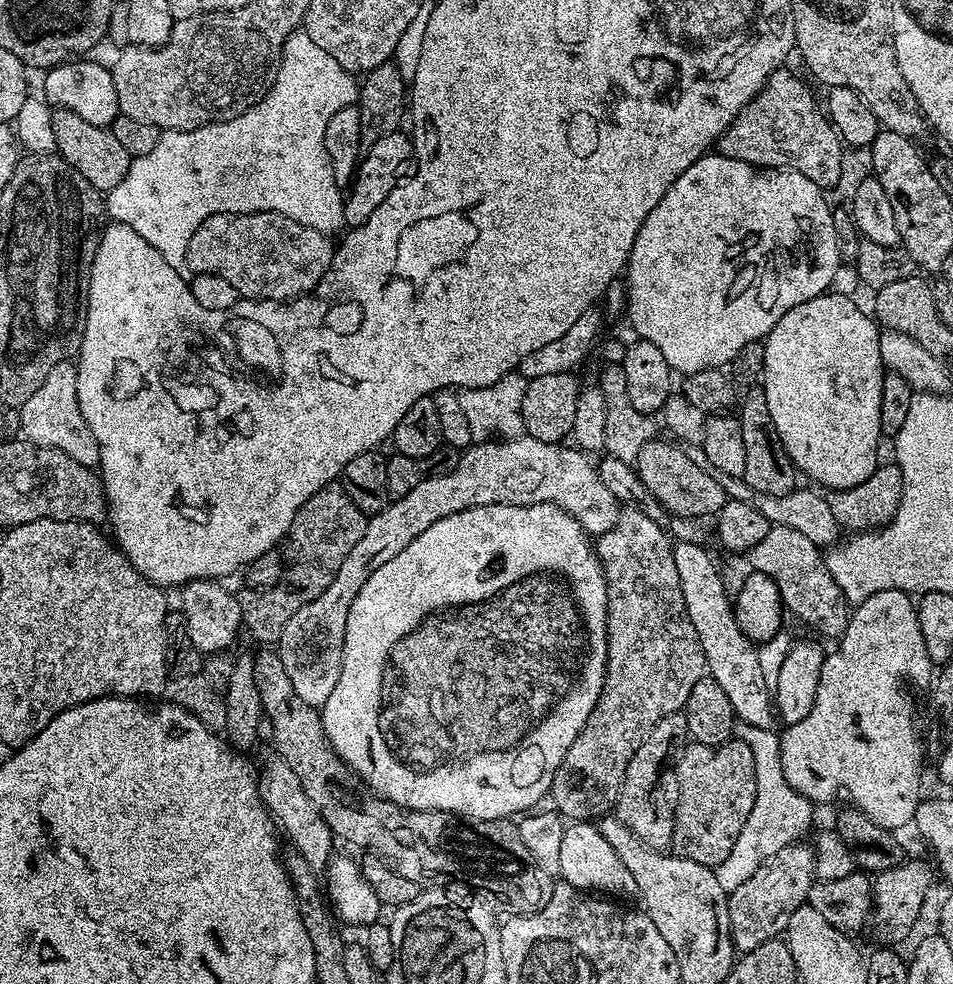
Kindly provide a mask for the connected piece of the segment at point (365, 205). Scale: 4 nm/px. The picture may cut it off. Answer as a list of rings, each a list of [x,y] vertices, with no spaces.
[[[404,130],[385,132],[378,138],[378,142],[374,142],[374,146],[366,149],[360,163],[356,165],[350,187],[344,196],[345,225],[352,230],[362,227],[366,218],[370,218],[370,214],[374,214],[374,210],[378,210],[378,206],[386,202],[386,198],[395,188],[415,175],[416,151],[412,145],[411,135]]]

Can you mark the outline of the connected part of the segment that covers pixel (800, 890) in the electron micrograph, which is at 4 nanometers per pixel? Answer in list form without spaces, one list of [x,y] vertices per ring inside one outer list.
[[[804,842],[787,844],[778,854],[771,856],[767,862],[760,864],[738,890],[728,893],[728,913],[730,914],[730,930],[732,931],[732,945],[736,947],[737,953],[743,954],[754,950],[754,946],[762,946],[768,940],[777,939],[788,926],[788,916],[794,910],[798,910],[805,904],[808,891],[814,883],[814,852]]]

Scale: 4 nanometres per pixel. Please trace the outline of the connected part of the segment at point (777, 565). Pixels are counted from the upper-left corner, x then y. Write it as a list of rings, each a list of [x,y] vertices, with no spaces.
[[[771,525],[757,546],[748,553],[755,572],[768,575],[776,584],[782,606],[804,623],[818,628],[819,632],[834,639],[842,636],[850,615],[850,606],[840,592],[828,570],[819,545],[810,542],[804,534],[786,526]]]

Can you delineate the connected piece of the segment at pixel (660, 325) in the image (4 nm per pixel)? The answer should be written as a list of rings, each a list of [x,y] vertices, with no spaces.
[[[705,154],[691,164],[688,169],[673,184],[670,190],[666,190],[666,194],[658,202],[658,206],[654,206],[654,210],[650,210],[650,214],[646,214],[646,222],[642,222],[642,230],[638,230],[638,238],[634,238],[634,246],[628,255],[628,263],[626,265],[626,287],[627,287],[627,309],[626,320],[632,323],[632,328],[637,333],[639,339],[654,342],[654,346],[658,346],[658,350],[662,350],[662,358],[666,358],[669,368],[676,374],[687,374],[697,372],[698,370],[706,370],[707,368],[723,369],[734,358],[734,354],[738,354],[738,350],[742,350],[742,346],[746,346],[755,340],[763,341],[768,335],[768,331],[778,322],[778,318],[782,318],[782,314],[786,314],[790,310],[794,310],[794,306],[802,306],[802,302],[810,302],[810,298],[818,298],[829,291],[831,279],[834,272],[842,265],[842,259],[839,254],[838,237],[834,230],[834,221],[831,217],[832,208],[830,204],[824,201],[825,193],[815,184],[810,182],[810,178],[806,178],[797,172],[789,172],[787,168],[765,168],[763,170],[755,168],[753,164],[747,164],[741,160],[734,158],[726,158],[719,154]]]

